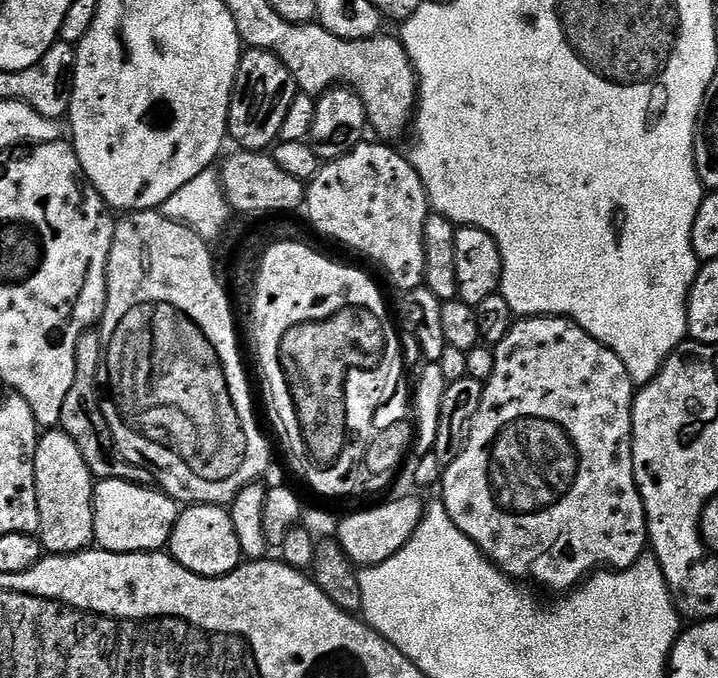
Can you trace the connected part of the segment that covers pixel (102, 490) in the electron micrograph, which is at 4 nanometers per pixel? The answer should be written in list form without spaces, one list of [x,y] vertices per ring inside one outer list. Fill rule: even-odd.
[[[102,480],[95,485],[92,493],[94,506],[94,530],[96,544],[106,552],[158,552],[172,537],[178,515],[177,501],[152,486],[131,484],[125,480]]]

